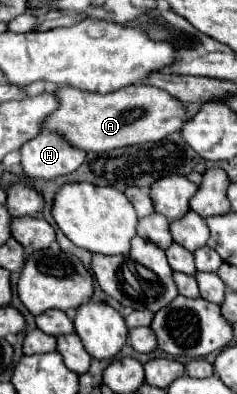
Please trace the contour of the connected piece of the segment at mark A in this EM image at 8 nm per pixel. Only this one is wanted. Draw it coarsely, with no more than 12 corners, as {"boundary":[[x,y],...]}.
{"boundary":[[151,85],[59,87],[45,131],[93,153],[159,141],[189,119]]}

